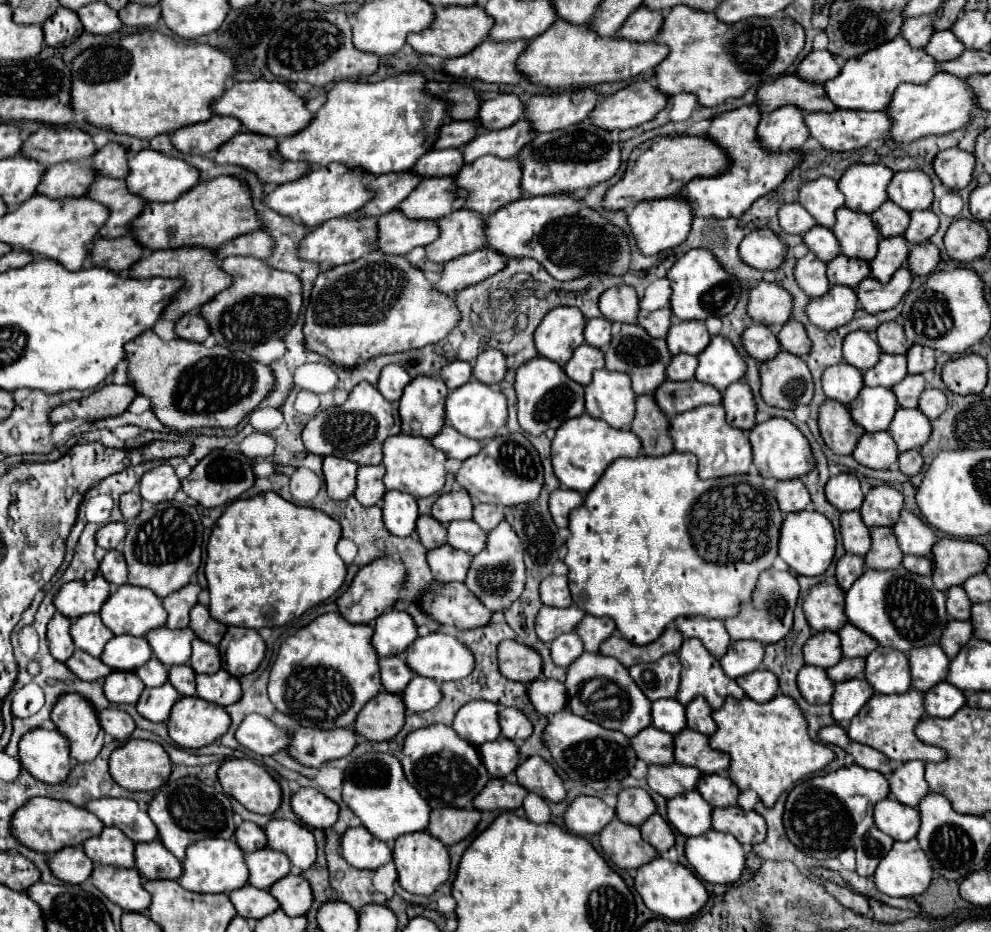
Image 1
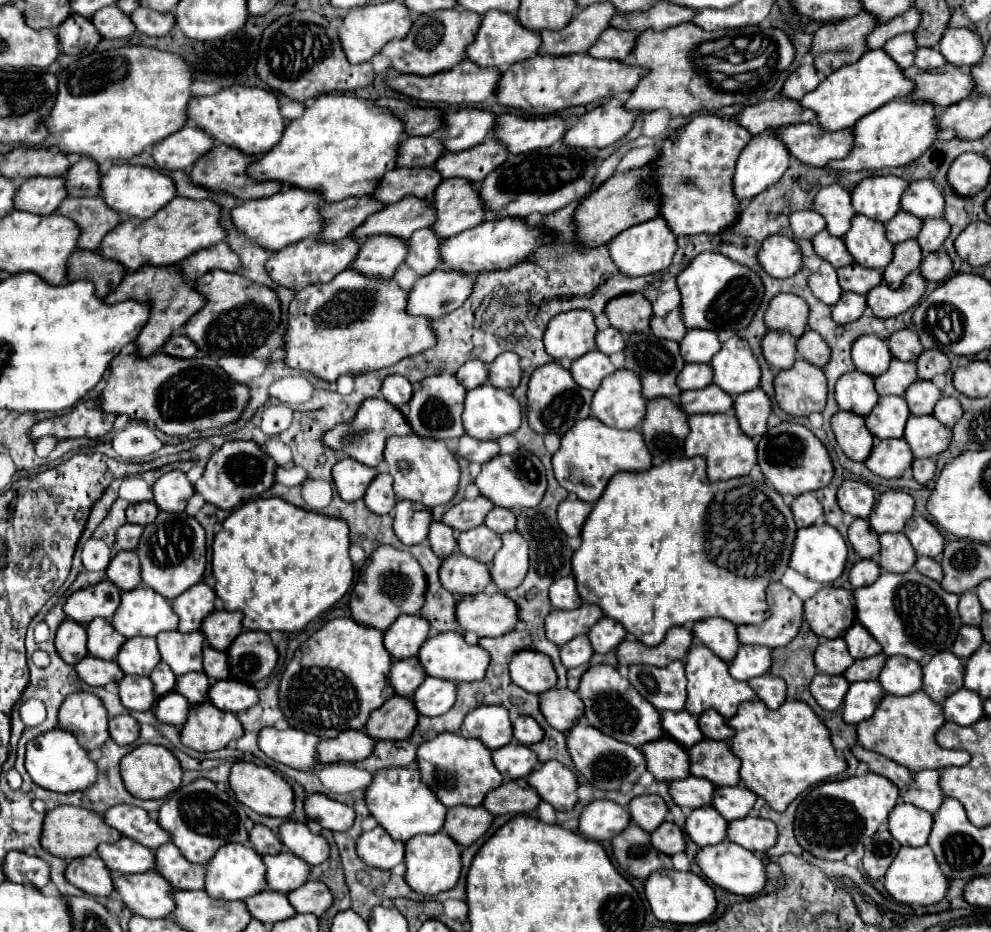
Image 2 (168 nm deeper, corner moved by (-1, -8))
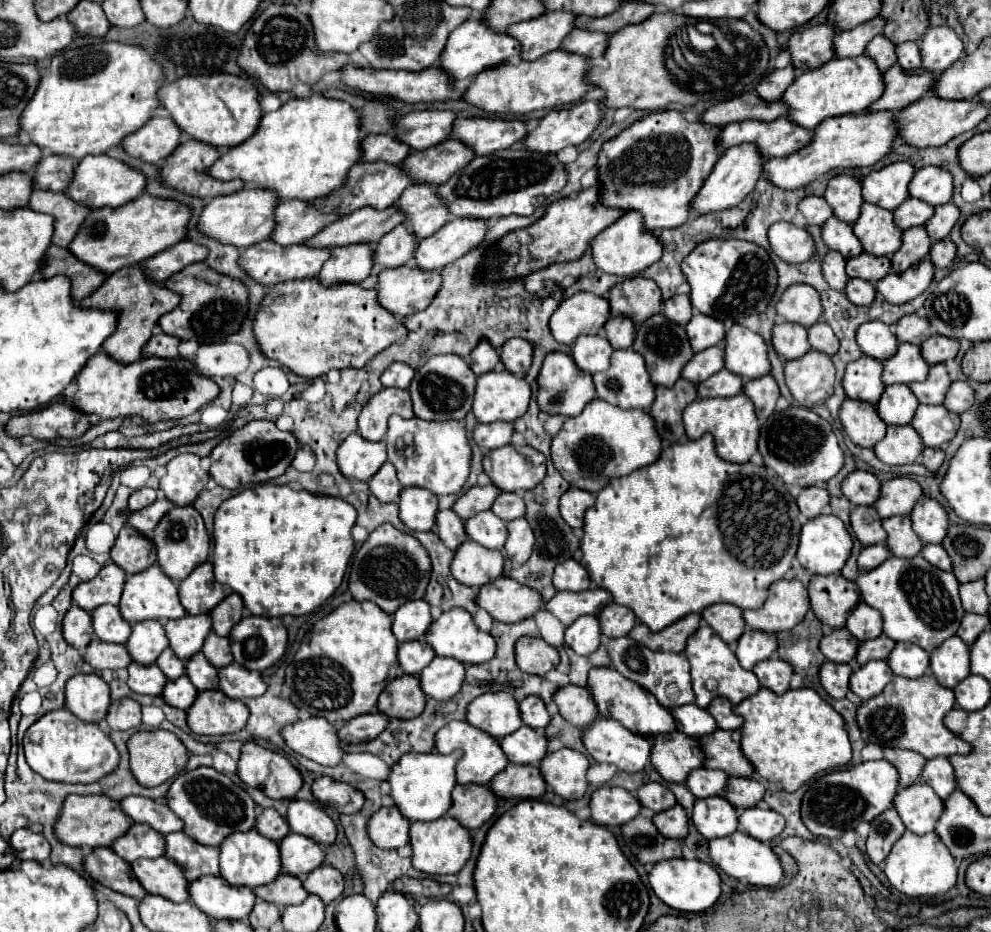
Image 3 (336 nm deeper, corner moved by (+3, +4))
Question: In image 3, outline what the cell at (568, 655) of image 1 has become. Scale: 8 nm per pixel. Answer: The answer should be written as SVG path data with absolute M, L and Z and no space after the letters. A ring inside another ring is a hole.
M580 616L578 620L574 620L574 622L566 628L564 640L566 640L566 644L568 644L576 654L588 656L588 654L596 652L598 646L600 646L600 640L602 640L598 616Z

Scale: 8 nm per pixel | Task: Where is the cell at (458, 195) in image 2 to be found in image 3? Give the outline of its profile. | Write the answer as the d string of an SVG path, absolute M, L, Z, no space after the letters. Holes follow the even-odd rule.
M410 184L398 198L398 210L404 214L404 224L416 238L426 238L448 222L448 208L428 184Z

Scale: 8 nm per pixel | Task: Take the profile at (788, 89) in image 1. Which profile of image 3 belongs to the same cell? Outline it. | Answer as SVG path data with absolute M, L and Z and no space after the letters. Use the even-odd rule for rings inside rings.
M754 92L740 94L732 100L720 102L716 106L710 106L702 116L700 122L710 126L726 126L736 120L776 120L780 116L786 116L788 108L780 102L764 102Z

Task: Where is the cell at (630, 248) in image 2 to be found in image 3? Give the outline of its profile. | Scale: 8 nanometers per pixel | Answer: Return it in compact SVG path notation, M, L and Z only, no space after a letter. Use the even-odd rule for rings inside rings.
M638 212L622 214L614 224L604 228L594 240L590 240L588 248L590 248L594 264L602 272L614 274L614 276L624 276L624 278L630 278L630 276L642 272L644 268L658 262L662 256L660 240L652 232L642 228L642 216Z

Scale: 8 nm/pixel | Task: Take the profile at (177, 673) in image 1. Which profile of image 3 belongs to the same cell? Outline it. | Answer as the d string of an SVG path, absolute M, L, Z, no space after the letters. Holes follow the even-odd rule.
M198 652L196 656L192 656L186 664L186 674L190 676L192 684L204 692L204 690L212 690L218 688L218 670L206 660L206 656L202 652Z

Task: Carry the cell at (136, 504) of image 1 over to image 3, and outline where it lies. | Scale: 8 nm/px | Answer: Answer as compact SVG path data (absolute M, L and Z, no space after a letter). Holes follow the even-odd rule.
M140 488L140 490L136 490L132 496L130 496L130 500L128 500L128 508L130 508L130 512L136 512L136 510L142 510L142 508L146 508L146 506L150 506L154 500L156 500L156 490L152 490L152 488Z

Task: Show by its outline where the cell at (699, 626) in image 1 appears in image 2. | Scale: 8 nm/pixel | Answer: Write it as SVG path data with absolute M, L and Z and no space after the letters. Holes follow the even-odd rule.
M724 618L700 620L694 624L692 634L724 662L730 662L736 656L740 646L736 636L736 626Z

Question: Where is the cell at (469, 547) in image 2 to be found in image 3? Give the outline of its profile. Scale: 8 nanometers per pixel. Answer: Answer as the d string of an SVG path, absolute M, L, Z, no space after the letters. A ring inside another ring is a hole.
M480 512L466 522L466 534L470 540L482 544L484 548L500 550L506 544L508 528L506 522L500 520L494 512Z

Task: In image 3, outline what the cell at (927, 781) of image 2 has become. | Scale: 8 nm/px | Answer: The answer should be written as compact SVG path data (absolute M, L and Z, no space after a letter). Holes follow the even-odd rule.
M932 758L932 760L928 760L926 766L924 766L924 772L922 772L920 780L924 784L932 786L934 792L942 800L946 800L952 794L952 790L958 788L956 778L954 778L954 768L952 768L952 764L950 764L948 758Z

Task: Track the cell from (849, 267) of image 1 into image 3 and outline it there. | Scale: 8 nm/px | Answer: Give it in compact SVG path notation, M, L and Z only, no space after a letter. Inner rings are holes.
M860 254L856 258L850 258L846 264L846 272L850 278L864 278L872 284L876 284L878 280L882 280L892 268L890 258L880 258L880 256L872 256L872 254Z

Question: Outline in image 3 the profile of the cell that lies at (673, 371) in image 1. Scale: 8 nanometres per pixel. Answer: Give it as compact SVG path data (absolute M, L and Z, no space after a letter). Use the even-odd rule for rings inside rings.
M712 346L706 348L704 352L698 352L682 370L682 378L698 384L714 376L724 368L724 348Z

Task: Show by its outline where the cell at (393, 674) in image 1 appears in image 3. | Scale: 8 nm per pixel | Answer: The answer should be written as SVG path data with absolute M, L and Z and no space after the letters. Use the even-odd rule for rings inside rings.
M424 640L400 644L398 648L398 660L400 660L400 672L402 674L420 674L424 666L428 666L434 660L432 646Z

